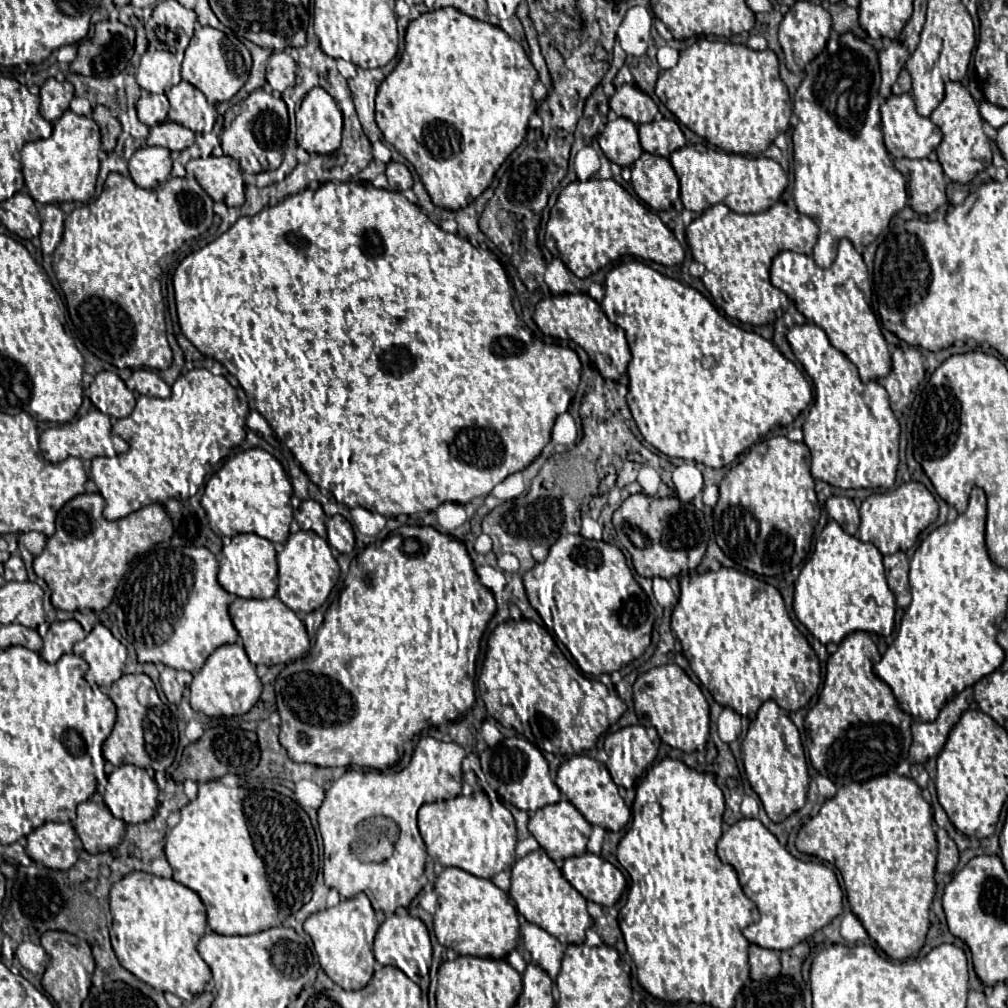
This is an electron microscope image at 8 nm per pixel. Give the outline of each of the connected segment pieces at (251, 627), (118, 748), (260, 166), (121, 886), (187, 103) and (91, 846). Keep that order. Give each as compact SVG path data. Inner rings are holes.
M237 597L229 605L229 615L239 631L245 651L253 665L277 665L287 663L303 657L309 651L309 637L305 631L305 625L299 621L299 617L279 599L241 599Z
M123 675L111 685L109 697L117 705L117 721L103 745L105 759L111 761L115 767L131 763L153 771L167 769L175 761L179 731L169 707L159 699L153 681L147 675ZM141 685L145 687L145 705L141 705L141 701L137 699L137 691Z
M257 89L245 101L237 103L239 113L229 115L221 135L223 153L237 159L245 173L261 173L277 169L283 161L283 149L289 133L289 117L287 105L281 97L273 97L271 93Z
M133 871L111 887L109 905L111 917L113 917L111 931L109 931L113 951L119 959L119 963L127 971L131 971L137 979L145 981L153 989L163 991L163 993L169 991L169 993L181 997L183 1001L191 1001L197 993L203 991L205 983L211 979L211 969L197 953L197 943L205 935L207 917L205 917L205 905L197 897L195 891L191 891L189 887L185 887L173 879L161 879L151 873Z
M181 81L173 89L167 91L167 99L171 103L169 119L175 123L193 129L195 133L211 131L215 123L215 109L207 103L205 95L187 81Z
M83 801L77 807L77 819L73 823L85 851L103 853L117 847L125 835L125 823L111 815L105 803Z

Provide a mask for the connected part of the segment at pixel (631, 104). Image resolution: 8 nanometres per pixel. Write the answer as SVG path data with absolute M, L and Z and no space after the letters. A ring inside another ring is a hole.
M621 85L609 99L609 107L619 117L631 119L635 125L649 123L659 113L655 101L635 85Z

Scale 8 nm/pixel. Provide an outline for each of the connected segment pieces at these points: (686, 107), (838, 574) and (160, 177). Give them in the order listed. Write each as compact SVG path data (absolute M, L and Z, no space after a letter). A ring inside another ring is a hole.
M699 39L681 51L679 63L657 79L661 103L693 133L711 145L741 155L763 153L779 133L789 129L793 103L779 77L779 61L771 49L755 51L747 45Z
M829 521L821 531L811 559L803 565L795 583L793 609L797 619L823 643L839 643L853 631L889 635L893 631L895 595L887 587L883 555L873 543L865 543Z
M141 147L129 159L131 179L143 187L153 189L171 173L171 153L161 147Z

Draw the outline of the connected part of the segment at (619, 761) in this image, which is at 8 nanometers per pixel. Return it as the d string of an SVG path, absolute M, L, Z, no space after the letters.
M627 725L605 737L605 751L609 751L607 769L617 785L635 785L647 767L653 763L659 737L653 727Z

